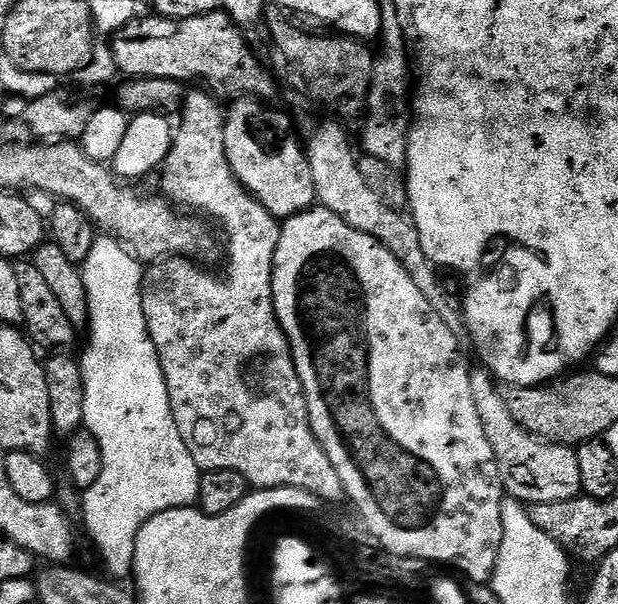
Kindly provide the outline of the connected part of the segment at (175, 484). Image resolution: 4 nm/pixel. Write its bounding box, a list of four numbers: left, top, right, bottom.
[80,234,202,577]

